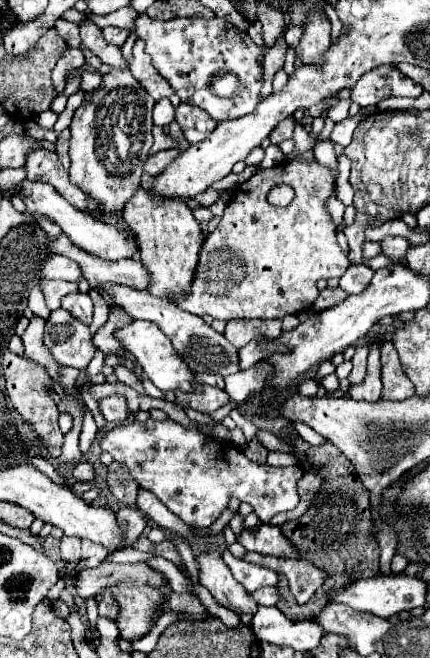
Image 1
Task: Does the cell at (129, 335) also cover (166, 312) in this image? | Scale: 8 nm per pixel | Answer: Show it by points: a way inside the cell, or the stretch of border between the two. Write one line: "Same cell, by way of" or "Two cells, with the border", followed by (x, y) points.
Two cells, with the border (132, 318), (156, 323), (159, 329), (171, 340), (177, 355), (194, 372)

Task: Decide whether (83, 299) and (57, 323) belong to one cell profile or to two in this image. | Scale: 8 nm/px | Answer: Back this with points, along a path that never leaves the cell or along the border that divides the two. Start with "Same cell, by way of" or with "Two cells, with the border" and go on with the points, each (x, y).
Two cells, with the border (60, 308), (66, 309), (75, 319), (89, 326)

